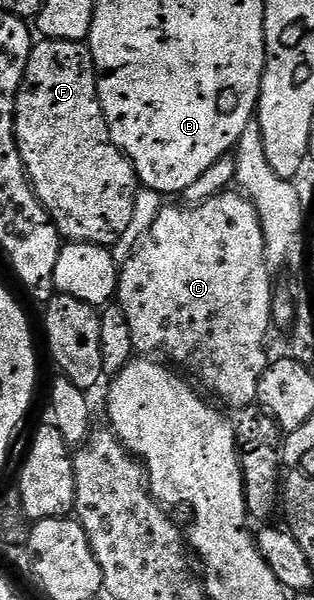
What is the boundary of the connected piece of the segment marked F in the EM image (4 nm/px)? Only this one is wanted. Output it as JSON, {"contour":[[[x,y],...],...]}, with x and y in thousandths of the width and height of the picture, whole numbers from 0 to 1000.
{"contour":[[[127,65],[102,77],[102,90],[89,100],[89,110],[76,120],[76,130],[64,148],[51,153],[51,243],[64,253],[64,263],[76,282],[89,288],[89,302],[102,317],[115,320],[115,330],[146,345],[159,365],[178,375],[194,397],[207,403],[245,402],[248,405],[299,405],[303,408],[360,410],[369,402],[408,393],[408,380],[417,378],[417,367],[427,357],[430,325],[439,317],[439,297],[433,282],[420,270],[395,260],[385,248],[357,235],[344,217],[344,207],[331,197],[331,187],[318,177],[318,160],[306,150],[306,107],[293,102],[293,88],[280,83],[277,73],[264,68],[156,68]]]}

